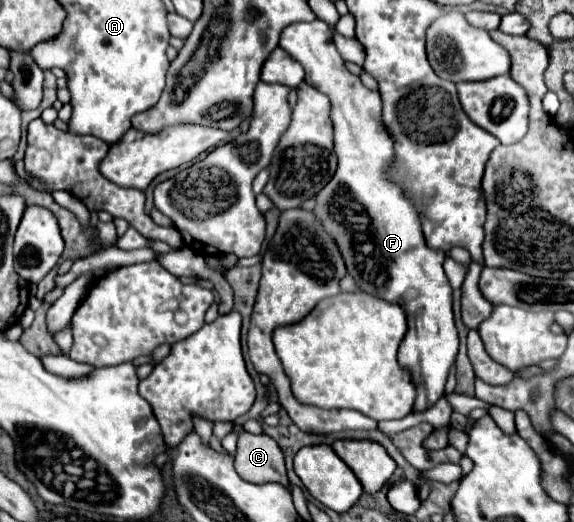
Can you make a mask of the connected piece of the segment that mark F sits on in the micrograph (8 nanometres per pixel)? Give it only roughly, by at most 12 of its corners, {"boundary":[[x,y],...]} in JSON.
{"boundary":[[323,20],[279,46],[331,100],[339,166],[313,212],[359,290],[399,304],[413,412],[459,348],[445,254],[387,178],[379,92]]}

